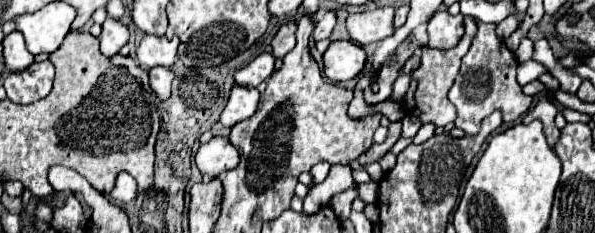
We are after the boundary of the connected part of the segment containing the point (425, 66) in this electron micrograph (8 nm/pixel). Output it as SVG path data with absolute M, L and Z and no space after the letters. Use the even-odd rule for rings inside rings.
M466 17L464 25L466 25L466 33L454 49L438 51L438 49L422 47L422 63L416 71L412 71L412 81L416 85L416 89L412 93L414 101L410 101L410 103L404 101L404 105L408 105L408 109L410 109L410 113L416 113L416 117L420 117L422 123L434 123L434 125L444 127L456 119L456 107L452 107L452 103L448 101L448 89L452 87L452 83L458 75L458 69L460 69L460 59L466 55L470 41L476 33L476 19Z

